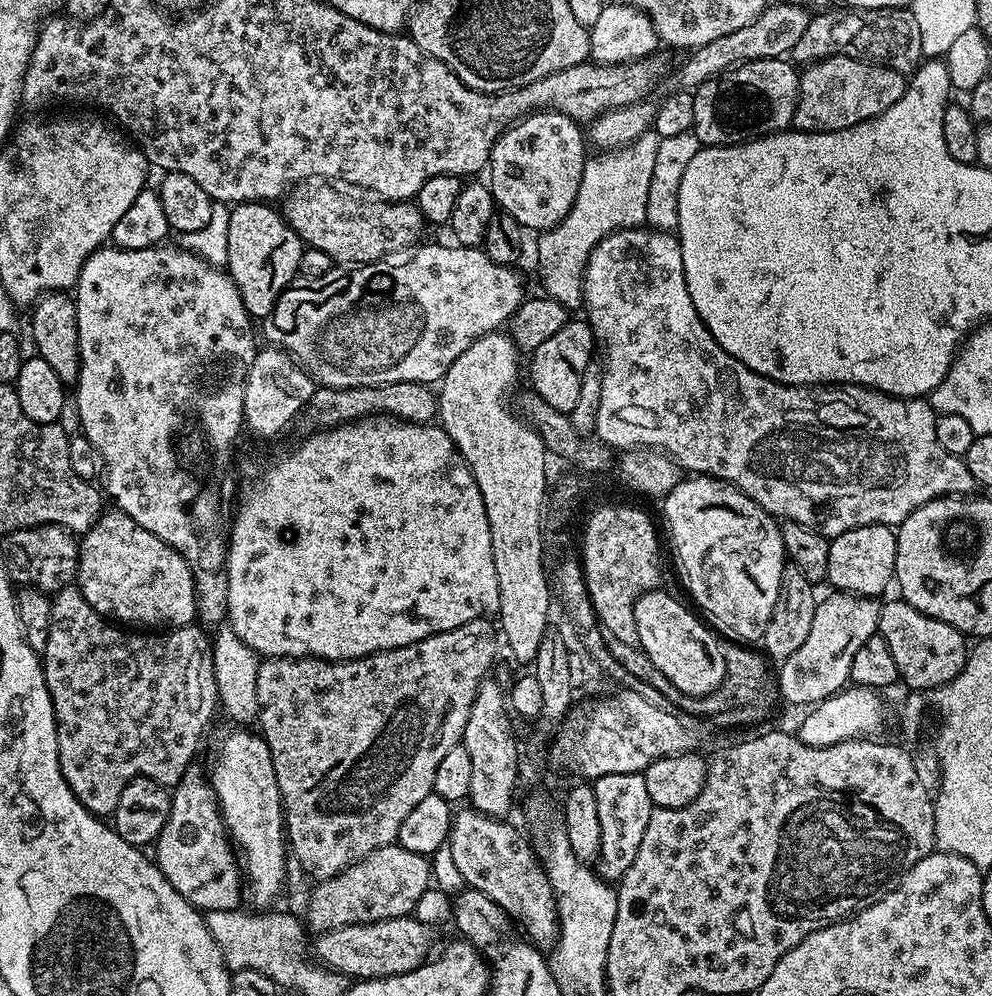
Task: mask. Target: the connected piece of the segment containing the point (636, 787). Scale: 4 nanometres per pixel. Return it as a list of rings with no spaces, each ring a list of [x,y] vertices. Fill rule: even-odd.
[[[639,772],[606,774],[594,782],[594,787],[598,798],[598,823],[602,826],[600,857],[594,861],[594,868],[603,879],[619,882],[638,854],[638,845],[646,835],[646,822],[650,822],[654,805]]]

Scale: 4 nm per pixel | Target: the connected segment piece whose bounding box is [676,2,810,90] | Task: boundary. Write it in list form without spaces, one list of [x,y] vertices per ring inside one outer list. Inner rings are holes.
[[[769,3],[750,26],[742,26],[742,30],[734,30],[734,34],[722,34],[722,38],[714,38],[714,42],[706,42],[706,46],[689,51],[688,56],[680,64],[676,72],[676,80],[681,89],[694,90],[702,82],[713,80],[715,76],[737,64],[745,64],[751,60],[775,60],[784,58],[792,51],[798,38],[802,37],[810,19],[809,9],[796,4]]]

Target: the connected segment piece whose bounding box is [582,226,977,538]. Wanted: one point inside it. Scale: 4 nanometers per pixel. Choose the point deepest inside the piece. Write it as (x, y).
(665, 384)

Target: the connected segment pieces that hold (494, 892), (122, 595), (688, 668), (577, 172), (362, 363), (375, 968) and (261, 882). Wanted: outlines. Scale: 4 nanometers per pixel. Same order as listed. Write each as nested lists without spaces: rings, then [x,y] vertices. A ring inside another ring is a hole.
[[[464,807],[453,815],[448,844],[465,885],[486,894],[505,915],[516,918],[524,926],[527,939],[541,951],[553,949],[560,939],[559,908],[547,871],[538,867],[527,838],[514,825],[507,824],[507,819]]]
[[[119,510],[111,511],[101,511],[96,523],[83,533],[79,541],[80,561],[76,567],[75,583],[86,602],[90,602],[90,606],[99,616],[124,626],[164,630],[169,626],[182,628],[191,625],[197,619],[196,583],[192,577],[192,567],[185,562],[182,554],[178,554],[166,542],[162,542],[162,538],[150,534],[150,530],[142,530],[142,526],[134,522],[134,518]]]
[[[664,590],[643,592],[634,606],[634,626],[638,630],[638,643],[648,660],[654,662],[654,666],[658,666],[682,694],[705,696],[720,688],[726,674],[726,662],[722,658],[722,644],[717,633],[685,604],[679,604]]]
[[[547,110],[543,112],[534,112],[531,116],[524,117],[523,120],[516,121],[512,127],[506,129],[502,135],[498,138],[498,142],[492,147],[492,156],[488,160],[487,171],[489,173],[492,172],[492,180],[490,179],[490,187],[492,190],[492,198],[496,201],[499,211],[508,212],[511,216],[516,219],[517,222],[520,223],[520,227],[525,230],[533,230],[536,234],[541,234],[547,231],[548,229],[552,229],[566,216],[571,210],[571,206],[574,204],[574,200],[578,195],[579,183],[582,182],[582,174],[583,168],[586,161],[586,153],[584,154],[584,144],[586,148],[586,136],[582,133],[581,125],[577,124],[575,120],[571,120],[566,114],[562,114],[561,112],[549,112]]]
[[[421,243],[411,253],[413,256],[409,260],[404,260],[401,264],[377,262],[352,266],[347,270],[327,272],[322,282],[315,286],[308,286],[312,288],[296,288],[297,286],[285,288],[270,317],[273,324],[268,328],[268,336],[272,339],[269,341],[287,352],[303,371],[305,368],[317,380],[315,383],[321,388],[353,388],[354,386],[374,386],[375,384],[393,384],[394,382],[418,382],[432,386],[443,380],[446,370],[454,362],[454,358],[458,358],[458,354],[462,354],[462,350],[469,348],[475,340],[482,338],[488,332],[495,332],[501,326],[507,325],[512,315],[518,310],[518,306],[526,299],[526,291],[524,292],[523,278],[515,272],[517,269],[507,264],[495,264],[484,253],[483,247],[451,246],[452,248],[447,248],[444,244],[423,244]]]
[[[412,914],[386,918],[373,924],[351,924],[321,932],[316,939],[315,959],[341,975],[358,980],[377,980],[406,974],[433,955],[433,929],[416,920]]]
[[[232,730],[216,748],[210,783],[220,803],[220,817],[233,845],[244,851],[242,872],[246,877],[246,900],[253,909],[273,907],[276,895],[285,891],[286,825],[280,802],[278,778],[264,737],[252,730]]]

